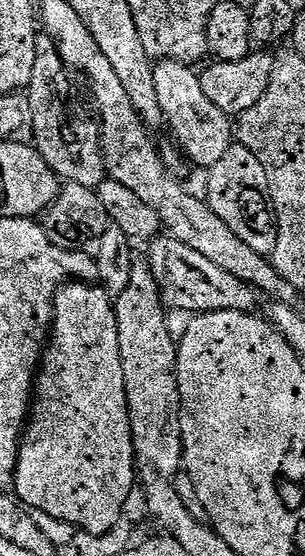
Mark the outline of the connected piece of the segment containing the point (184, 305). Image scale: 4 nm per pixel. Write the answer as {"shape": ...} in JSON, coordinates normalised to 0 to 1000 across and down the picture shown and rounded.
{"shape":[[[551,421],[518,423],[511,428],[485,433],[489,460],[482,459],[482,473],[495,493],[508,496],[508,507],[528,523],[528,540],[538,543],[544,556],[567,558],[584,554],[593,561],[620,561],[616,565],[656,565],[666,561],[813,561],[826,563],[830,554],[849,538],[843,520],[816,511],[790,509],[784,500],[770,500],[770,493],[744,493],[744,486],[731,486],[718,478],[705,478],[705,471],[666,464],[666,457],[626,450],[626,442],[600,442],[600,435],[587,435],[574,426]]]}

